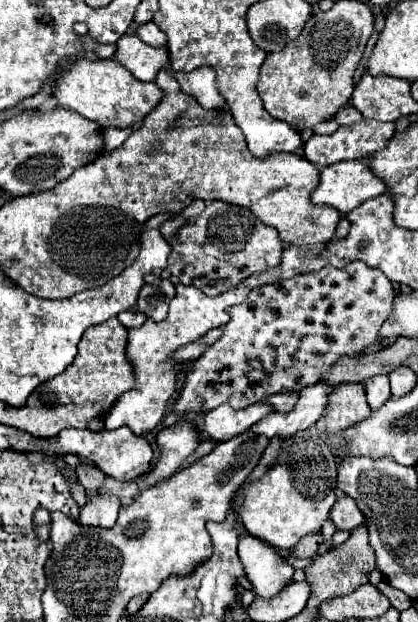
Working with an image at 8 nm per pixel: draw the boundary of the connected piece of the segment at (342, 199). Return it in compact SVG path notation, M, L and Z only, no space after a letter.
M347 160L321 170L321 182L311 200L313 204L327 204L341 214L349 214L365 200L385 194L385 190L385 182L363 160Z

